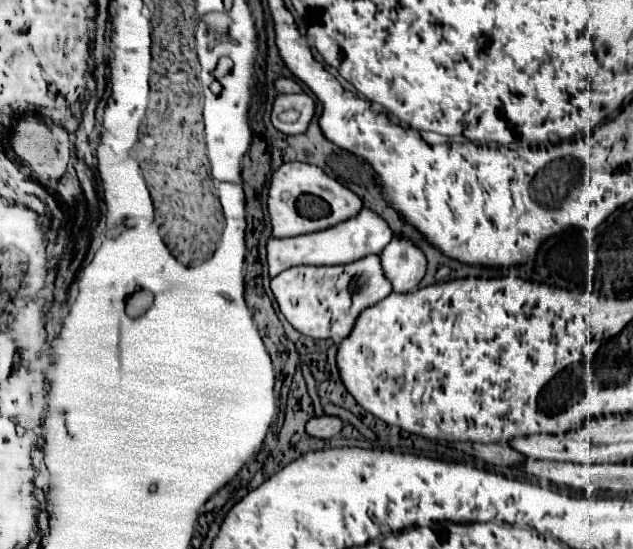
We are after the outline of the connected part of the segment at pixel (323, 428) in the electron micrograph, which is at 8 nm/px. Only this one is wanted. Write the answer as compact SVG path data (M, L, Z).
M323 415L323 417L309 419L309 423L305 425L305 431L307 431L307 435L317 437L317 439L331 439L341 431L341 427L343 427L343 423L339 417Z

